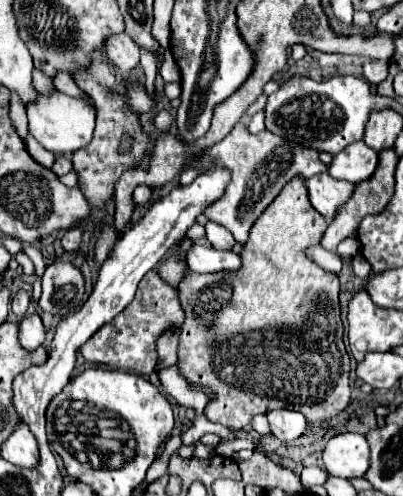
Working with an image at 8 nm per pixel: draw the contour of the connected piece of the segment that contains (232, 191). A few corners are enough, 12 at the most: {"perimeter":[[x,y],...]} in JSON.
{"perimeter":[[238,122],[192,166],[230,166],[204,214],[246,244],[292,176],[328,172],[318,152]]}

